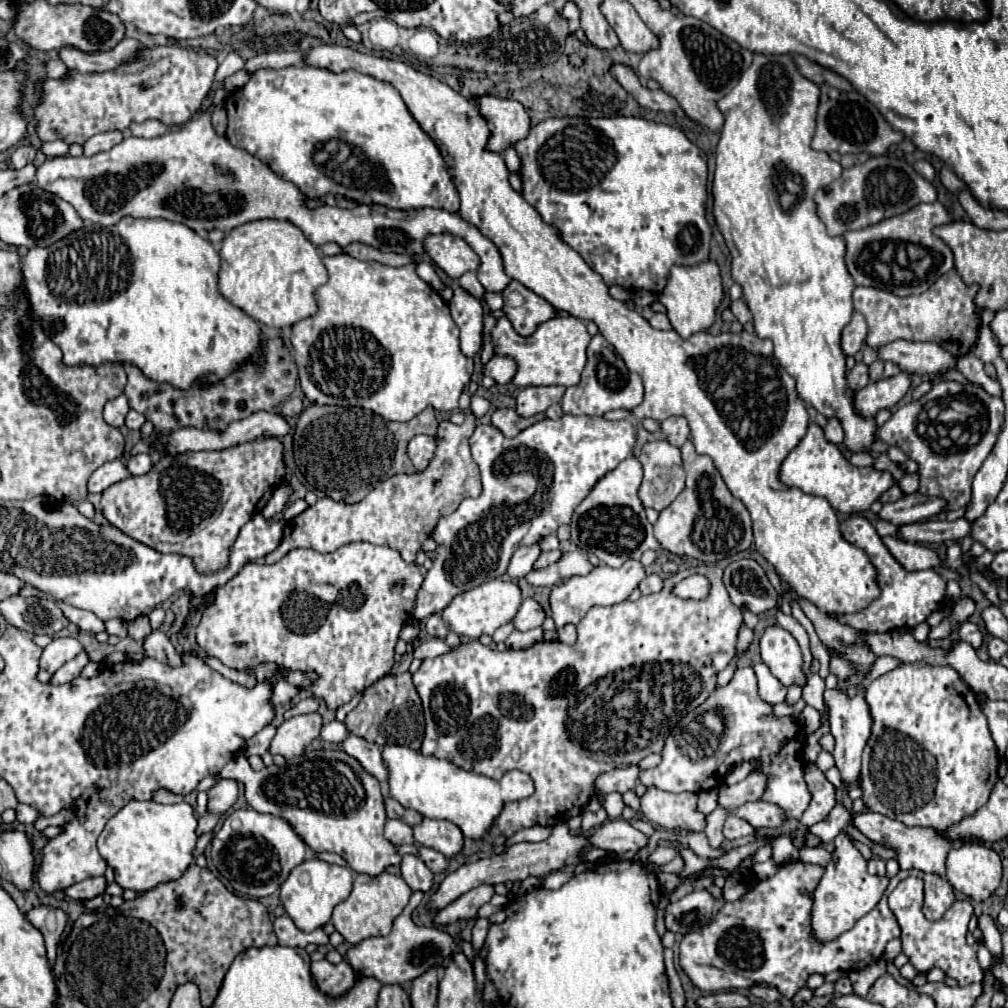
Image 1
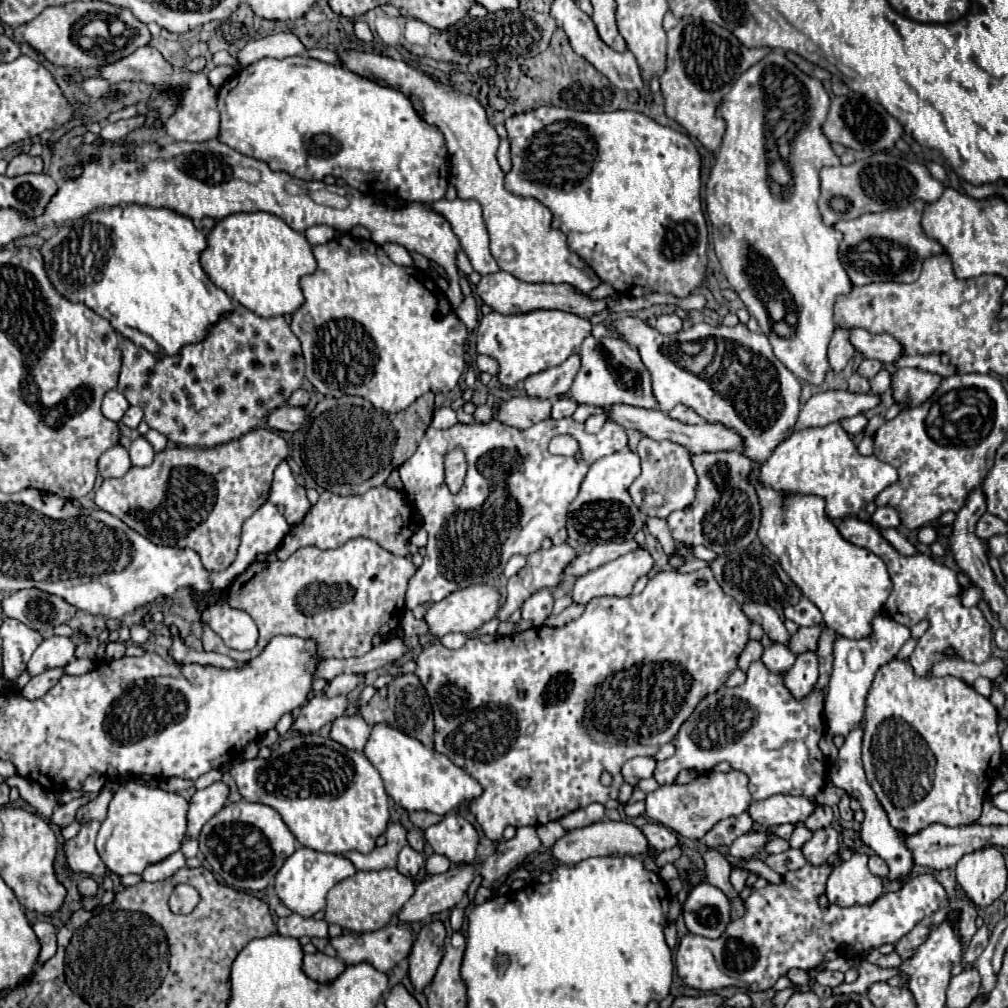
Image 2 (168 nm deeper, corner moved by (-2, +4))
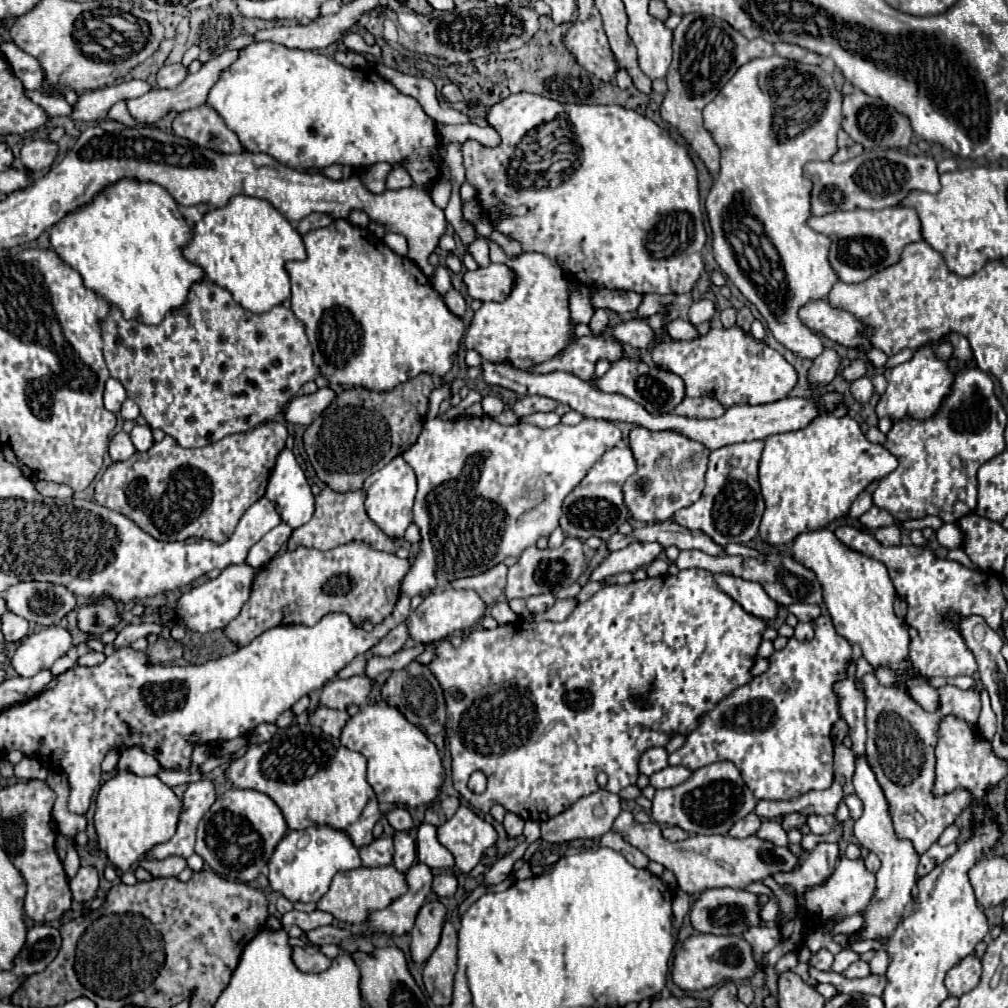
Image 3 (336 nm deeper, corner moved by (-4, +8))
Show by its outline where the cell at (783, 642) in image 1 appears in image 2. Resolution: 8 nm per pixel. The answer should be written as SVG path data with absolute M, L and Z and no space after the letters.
M744 605L742 609L752 623L762 625L762 629L766 631L766 635L770 637L772 643L780 643L780 645L788 647L790 633L774 609L768 609L768 605Z

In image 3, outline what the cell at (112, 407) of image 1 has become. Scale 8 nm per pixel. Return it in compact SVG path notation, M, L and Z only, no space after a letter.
M110 377L106 381L106 389L104 389L104 407L112 413L118 413L124 399L126 399L126 391L124 391L122 383L118 379Z

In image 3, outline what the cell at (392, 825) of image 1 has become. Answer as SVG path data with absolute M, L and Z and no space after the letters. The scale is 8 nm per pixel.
M390 837L374 839L370 845L360 849L360 859L362 859L364 867L392 865L392 855L394 855L394 845L392 845Z

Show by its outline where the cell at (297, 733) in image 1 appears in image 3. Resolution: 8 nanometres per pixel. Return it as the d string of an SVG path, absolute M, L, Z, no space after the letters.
M354 675L350 679L332 679L324 685L320 705L332 709L346 709L352 705L364 705L374 687L374 679L368 675Z

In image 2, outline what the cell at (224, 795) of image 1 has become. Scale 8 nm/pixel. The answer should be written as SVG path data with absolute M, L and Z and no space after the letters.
M216 781L210 787L196 791L192 801L190 801L190 811L188 811L188 837L196 837L200 829L204 827L206 821L210 821L224 805L228 799L228 785L224 781Z

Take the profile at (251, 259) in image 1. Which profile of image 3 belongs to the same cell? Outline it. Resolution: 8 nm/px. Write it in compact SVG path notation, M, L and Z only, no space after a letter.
M246 195L232 197L224 207L208 211L202 217L202 221L198 221L192 227L192 239L186 243L182 253L190 263L202 267L208 281L226 289L238 305L242 305L252 313L266 313L274 305L280 305L290 297L290 277L284 269L284 263L286 259L306 257L302 237L288 223L288 219L282 213L278 213L268 201L258 201L256 197L246 197Z

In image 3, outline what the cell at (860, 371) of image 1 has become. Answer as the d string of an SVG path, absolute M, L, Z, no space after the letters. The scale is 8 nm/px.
M860 377L856 379L852 385L850 385L850 393L852 397L858 401L858 403L866 403L872 393L874 393L874 387L872 387L872 381L868 377Z

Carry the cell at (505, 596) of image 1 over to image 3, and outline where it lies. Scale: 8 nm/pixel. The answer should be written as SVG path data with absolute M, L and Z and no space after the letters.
M444 589L444 591L432 591L424 597L424 601L410 613L408 617L408 635L416 643L428 643L428 641L440 641L454 631L472 627L482 615L486 607L482 605L482 599L474 591L464 591L464 589Z

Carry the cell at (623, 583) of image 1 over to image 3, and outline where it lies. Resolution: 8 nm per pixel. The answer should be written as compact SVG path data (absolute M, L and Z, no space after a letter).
M634 541L630 543L626 549L614 551L610 553L608 559L604 559L590 575L590 581L602 581L610 575L618 575L618 573L626 573L626 571L636 571L644 565L650 565L660 553L664 551L664 547L660 543L642 543L642 541Z

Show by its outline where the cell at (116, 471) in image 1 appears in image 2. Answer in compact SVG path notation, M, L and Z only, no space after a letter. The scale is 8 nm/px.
M114 445L112 449L108 449L100 461L98 461L98 473L104 479L112 479L112 477L124 477L124 473L128 473L130 469L130 457L128 451L122 445Z

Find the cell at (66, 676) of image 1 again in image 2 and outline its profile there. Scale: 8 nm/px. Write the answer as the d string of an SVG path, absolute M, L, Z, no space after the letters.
M54 667L54 669L46 669L44 673L36 675L30 679L30 683L20 691L24 697L28 699L38 699L42 695L46 695L64 675L64 669L62 667Z

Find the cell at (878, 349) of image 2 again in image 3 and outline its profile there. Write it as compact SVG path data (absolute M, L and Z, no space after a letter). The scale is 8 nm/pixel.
M808 301L798 311L798 317L808 329L826 335L832 341L838 341L844 347L850 347L850 349L860 345L870 347L870 341L868 341L870 329L866 329L850 313L832 307L828 301Z

